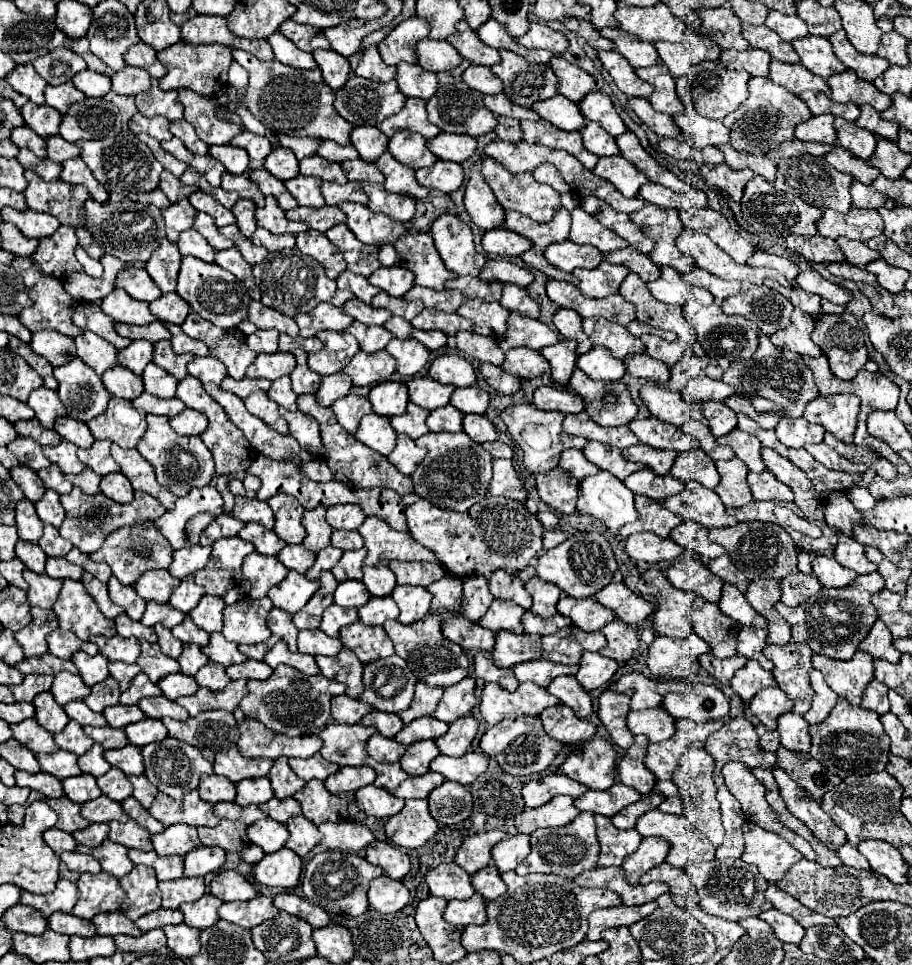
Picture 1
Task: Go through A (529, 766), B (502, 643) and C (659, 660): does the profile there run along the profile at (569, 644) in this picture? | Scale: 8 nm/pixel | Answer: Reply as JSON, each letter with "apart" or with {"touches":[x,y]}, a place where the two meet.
{"A":"apart","B":{"touches":[540,647]},"C":"apart"}

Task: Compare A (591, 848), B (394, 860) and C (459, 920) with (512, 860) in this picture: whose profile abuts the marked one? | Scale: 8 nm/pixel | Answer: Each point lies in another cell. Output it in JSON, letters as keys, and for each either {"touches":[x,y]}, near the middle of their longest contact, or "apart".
{"A":{"touches":[527,855]},"B":"apart","C":"apart"}

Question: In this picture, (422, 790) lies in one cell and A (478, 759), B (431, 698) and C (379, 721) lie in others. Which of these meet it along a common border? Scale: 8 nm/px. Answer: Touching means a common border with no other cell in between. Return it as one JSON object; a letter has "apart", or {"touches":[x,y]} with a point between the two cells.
{"A":{"touches":[438,772]},"B":"apart","C":"apart"}

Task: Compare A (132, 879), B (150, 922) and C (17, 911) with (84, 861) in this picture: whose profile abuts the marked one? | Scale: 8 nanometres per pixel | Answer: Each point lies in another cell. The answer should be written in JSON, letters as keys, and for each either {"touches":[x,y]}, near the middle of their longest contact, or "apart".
{"A":"apart","B":"apart","C":"apart"}

